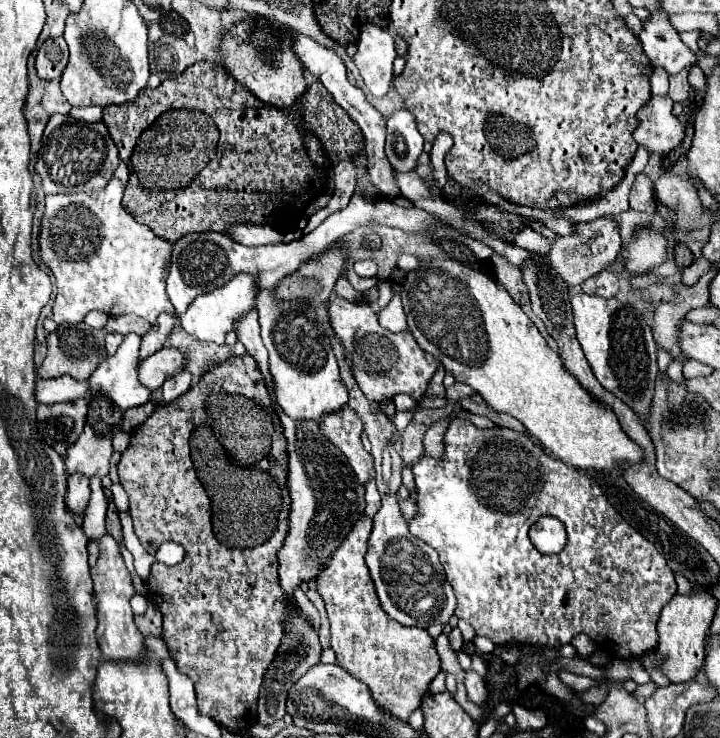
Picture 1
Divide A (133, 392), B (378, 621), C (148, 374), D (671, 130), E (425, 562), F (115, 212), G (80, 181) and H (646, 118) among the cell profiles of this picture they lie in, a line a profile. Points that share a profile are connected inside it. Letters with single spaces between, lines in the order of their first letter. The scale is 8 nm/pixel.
A
B
C
D H
E
F
G

